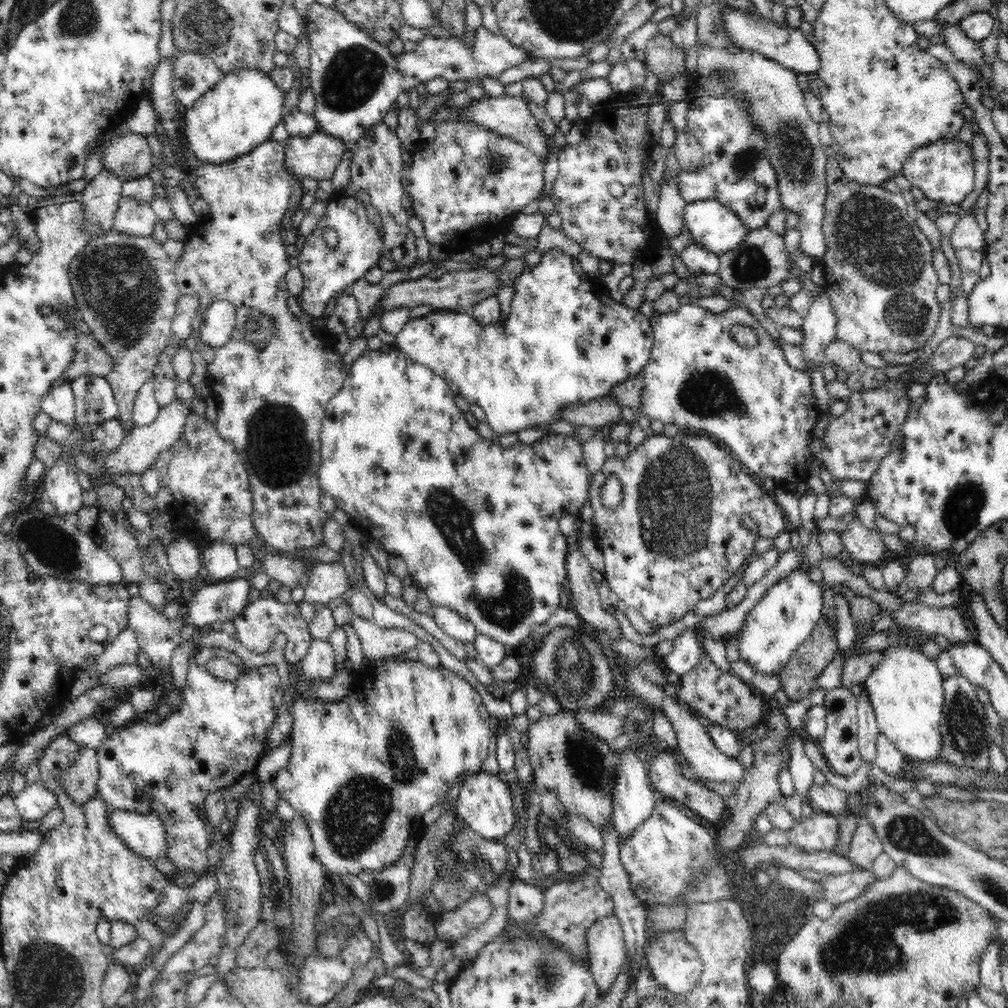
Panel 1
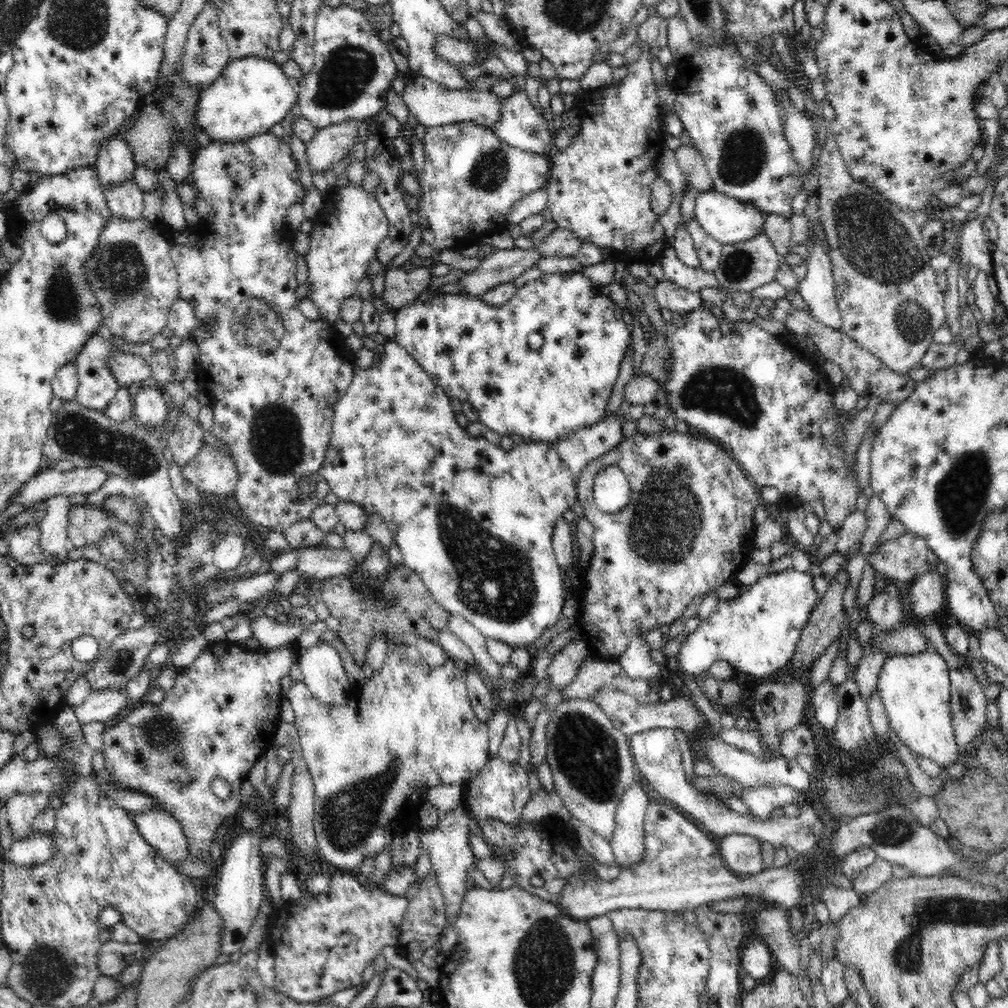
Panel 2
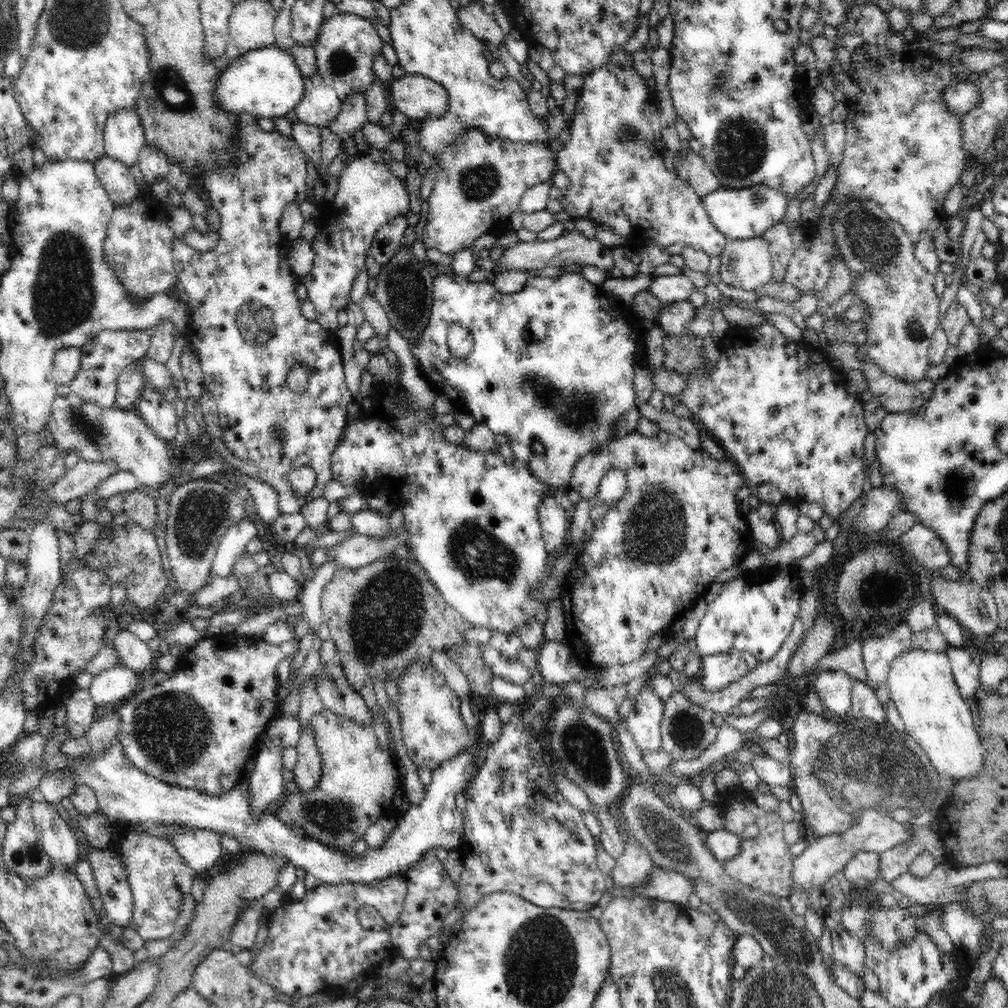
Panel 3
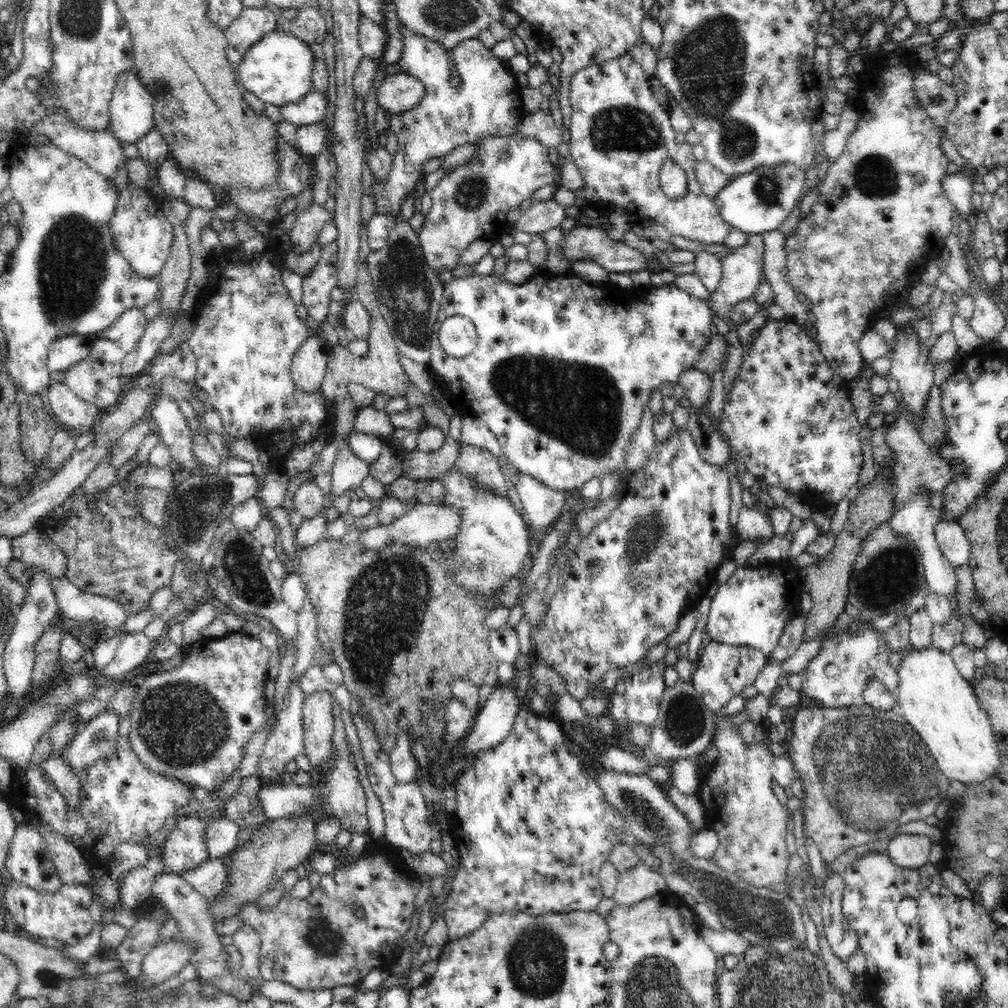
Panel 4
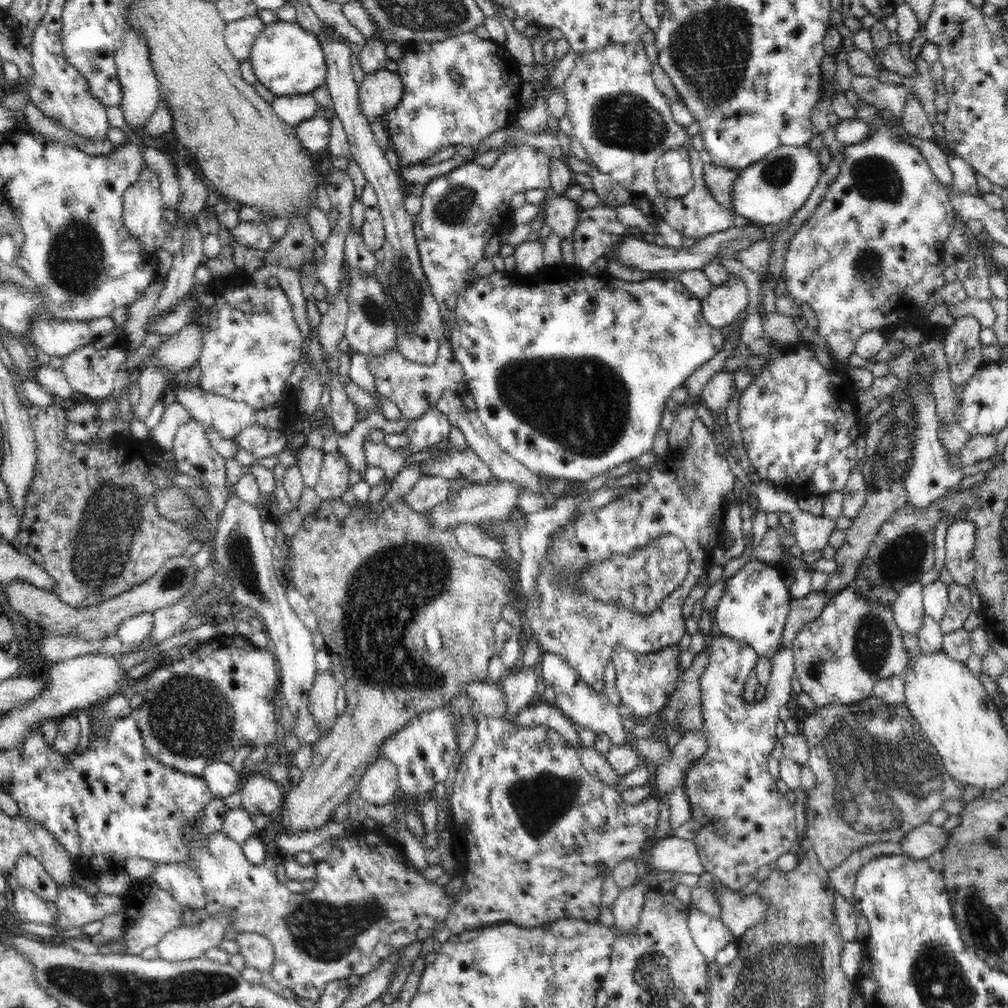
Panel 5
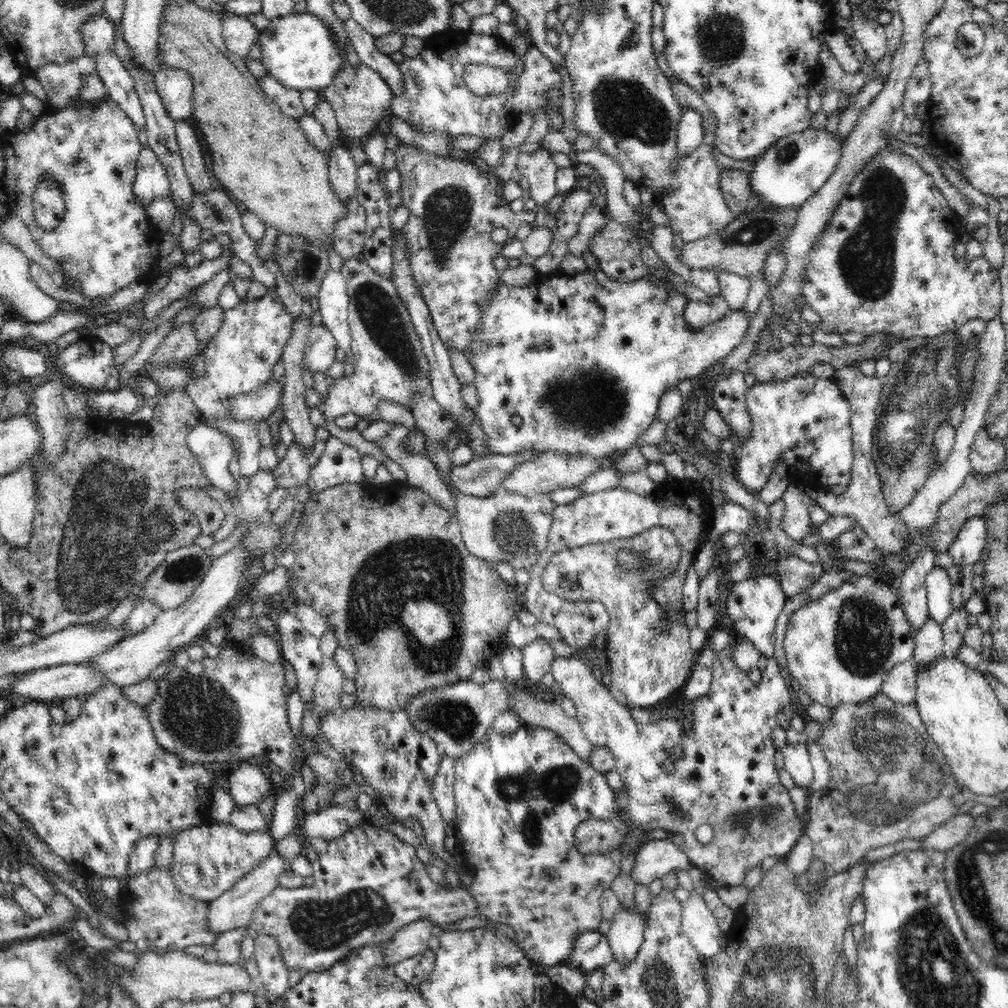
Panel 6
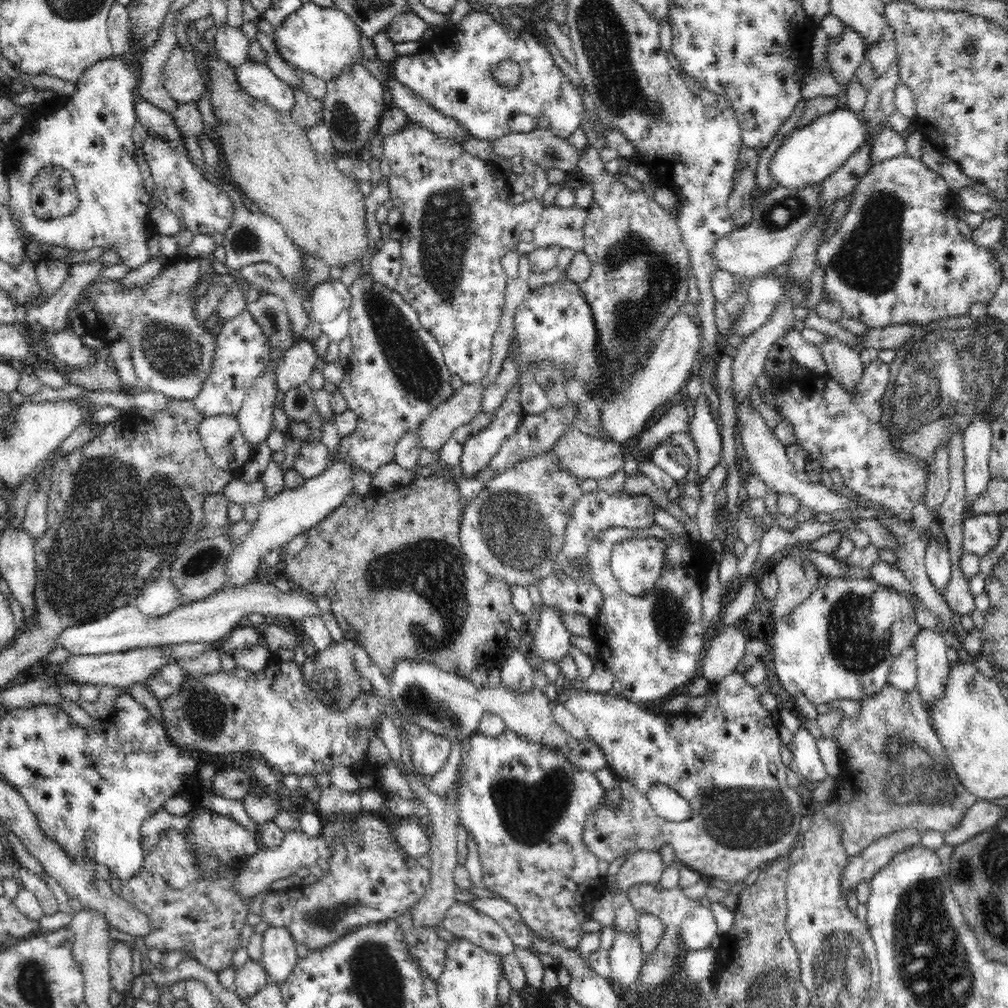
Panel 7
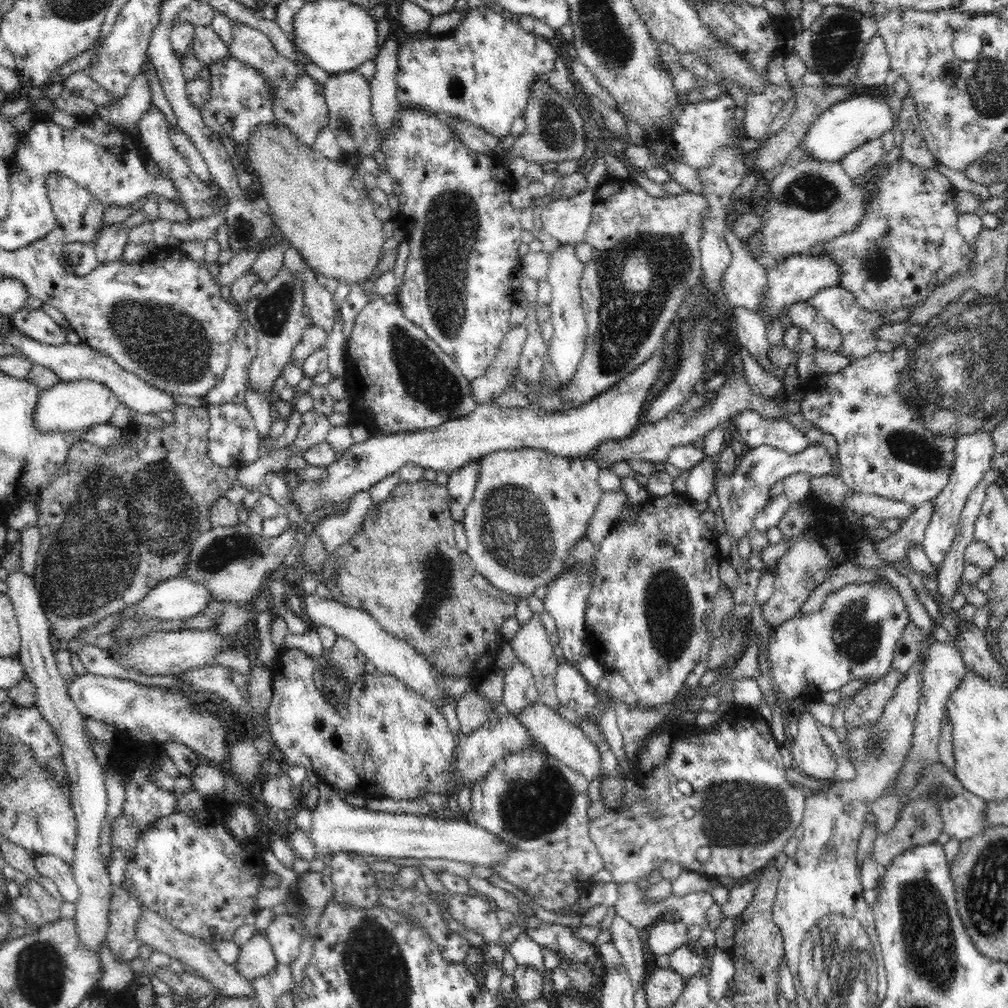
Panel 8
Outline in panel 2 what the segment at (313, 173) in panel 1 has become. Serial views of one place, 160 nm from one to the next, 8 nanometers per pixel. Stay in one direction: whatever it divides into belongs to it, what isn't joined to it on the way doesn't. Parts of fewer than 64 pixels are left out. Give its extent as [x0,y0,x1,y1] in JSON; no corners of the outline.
[305,119,358,172]

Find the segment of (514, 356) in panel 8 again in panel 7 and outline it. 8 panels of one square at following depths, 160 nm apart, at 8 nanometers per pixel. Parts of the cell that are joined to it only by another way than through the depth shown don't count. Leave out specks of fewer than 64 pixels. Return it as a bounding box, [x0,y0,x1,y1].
[416,384,484,450]

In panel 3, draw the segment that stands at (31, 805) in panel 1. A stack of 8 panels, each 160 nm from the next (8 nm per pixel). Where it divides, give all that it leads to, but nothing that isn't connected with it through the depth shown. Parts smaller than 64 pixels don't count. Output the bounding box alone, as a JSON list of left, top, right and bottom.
[2,796,55,881]

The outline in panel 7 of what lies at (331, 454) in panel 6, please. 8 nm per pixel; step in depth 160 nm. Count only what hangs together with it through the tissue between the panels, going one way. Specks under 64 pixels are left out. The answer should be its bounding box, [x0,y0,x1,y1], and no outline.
[329,276,455,475]

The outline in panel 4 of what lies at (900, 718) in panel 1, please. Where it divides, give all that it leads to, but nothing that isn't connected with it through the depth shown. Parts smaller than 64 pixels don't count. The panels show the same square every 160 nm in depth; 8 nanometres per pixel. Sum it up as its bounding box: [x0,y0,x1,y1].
[897,647,1002,785]

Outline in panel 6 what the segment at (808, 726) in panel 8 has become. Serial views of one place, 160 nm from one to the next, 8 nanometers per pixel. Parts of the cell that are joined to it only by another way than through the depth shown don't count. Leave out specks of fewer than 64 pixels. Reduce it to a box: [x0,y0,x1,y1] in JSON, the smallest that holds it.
[781,743,814,790]

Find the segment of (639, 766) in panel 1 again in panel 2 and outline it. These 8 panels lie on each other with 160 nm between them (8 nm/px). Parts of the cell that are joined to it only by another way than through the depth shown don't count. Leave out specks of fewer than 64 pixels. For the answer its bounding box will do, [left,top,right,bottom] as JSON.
[611,779,650,868]

